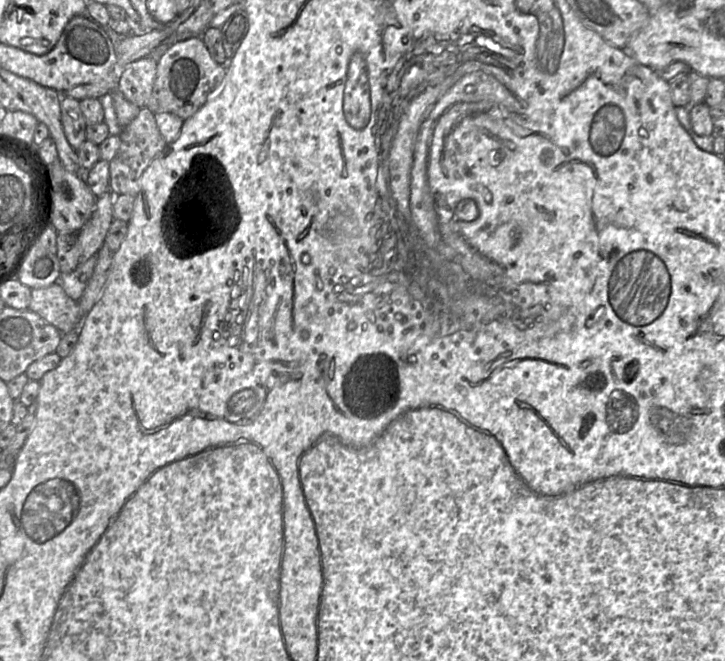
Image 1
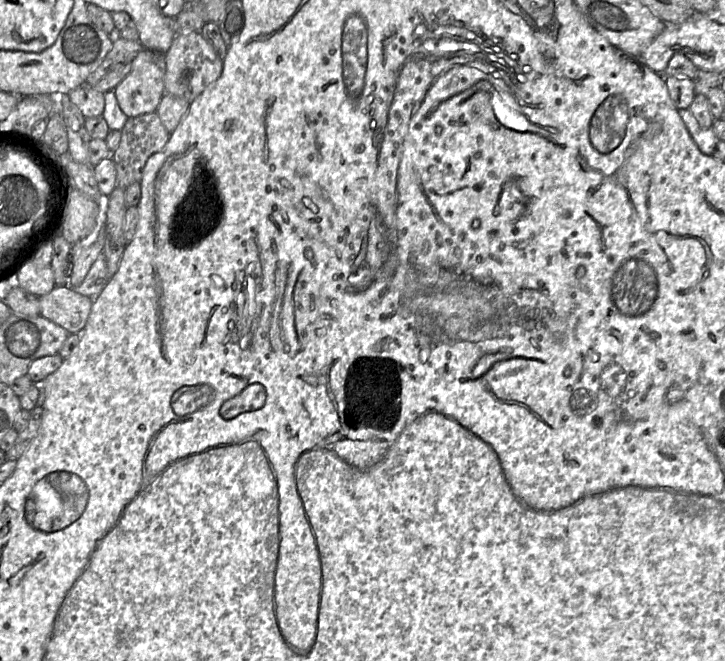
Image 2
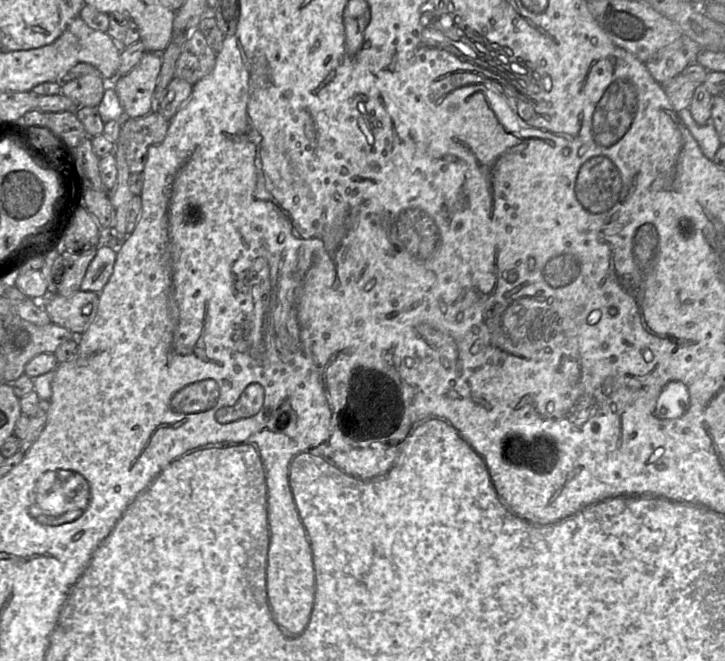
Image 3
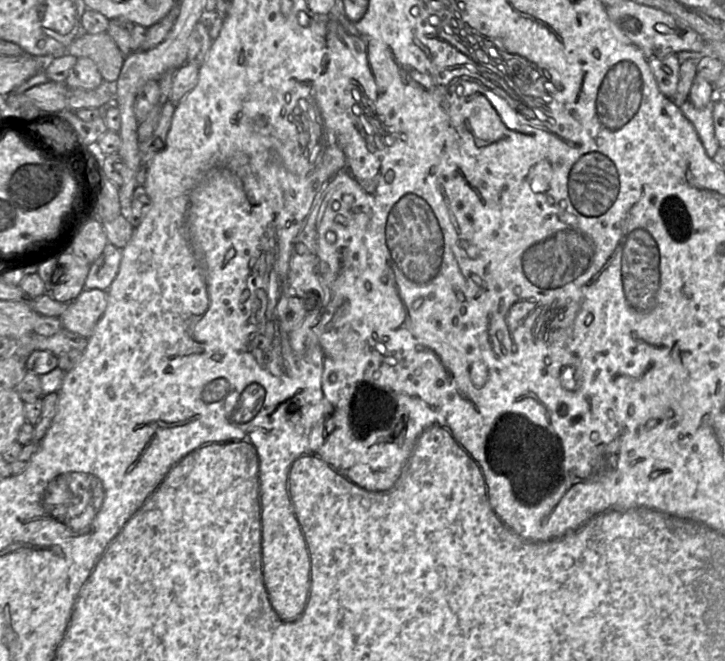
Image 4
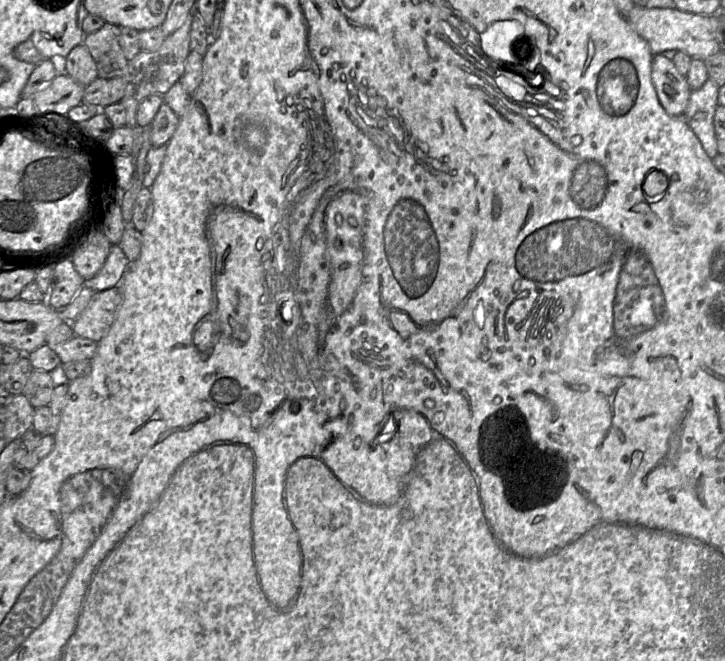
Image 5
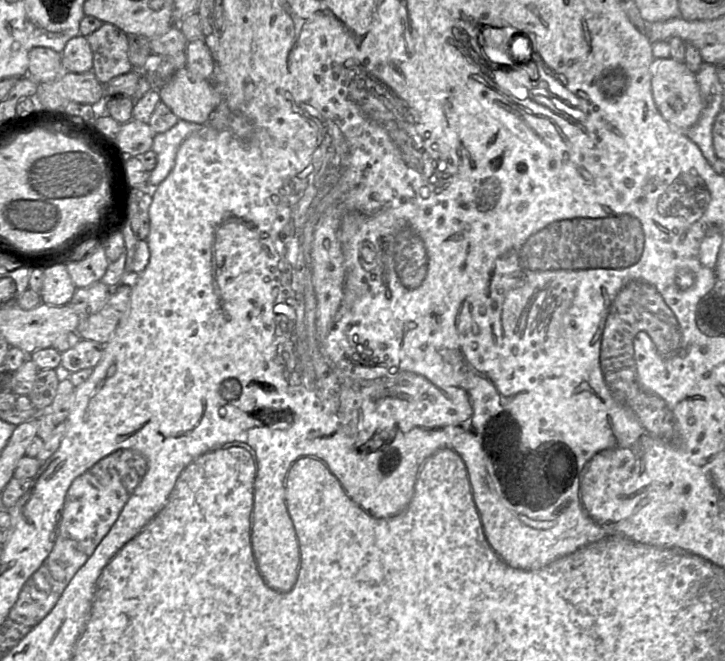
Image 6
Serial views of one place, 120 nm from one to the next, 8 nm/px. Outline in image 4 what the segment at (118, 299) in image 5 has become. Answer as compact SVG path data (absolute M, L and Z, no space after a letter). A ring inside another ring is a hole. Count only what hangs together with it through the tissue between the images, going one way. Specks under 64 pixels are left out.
M84 289L76 299L69 302L67 309L59 316L63 328L88 340L104 315L107 303L107 291Z

